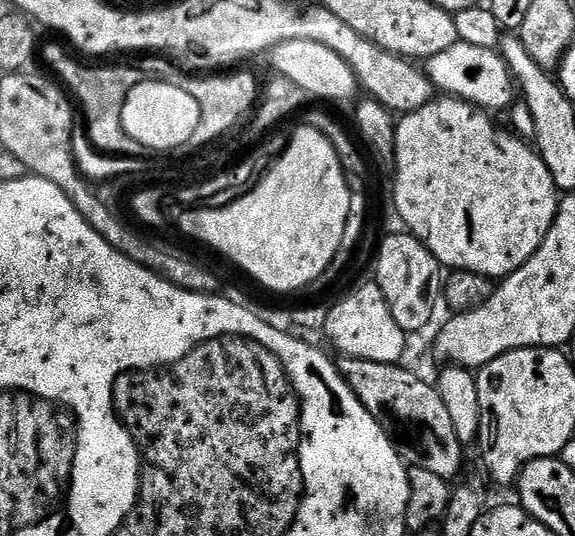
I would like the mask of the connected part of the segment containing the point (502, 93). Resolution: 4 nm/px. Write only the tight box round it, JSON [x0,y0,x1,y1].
[425,40,517,111]

